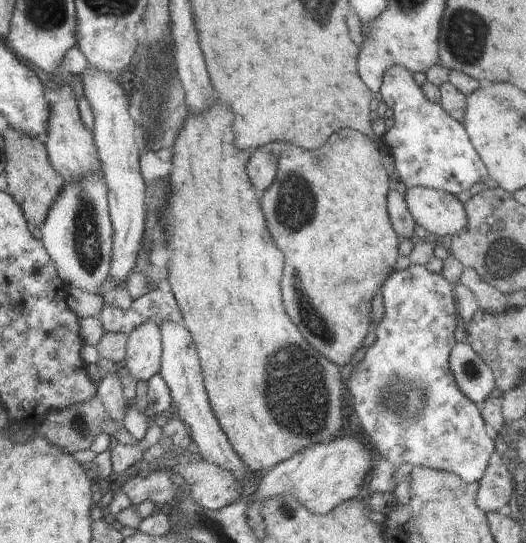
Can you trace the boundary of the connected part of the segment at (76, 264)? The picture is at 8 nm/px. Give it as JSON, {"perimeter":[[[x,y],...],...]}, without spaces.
{"perimeter":[[[88,173],[65,183],[54,201],[44,224],[38,227],[42,246],[54,263],[60,281],[90,295],[100,296],[102,283],[110,272],[112,256],[112,221],[108,209],[108,187],[104,175]]]}

